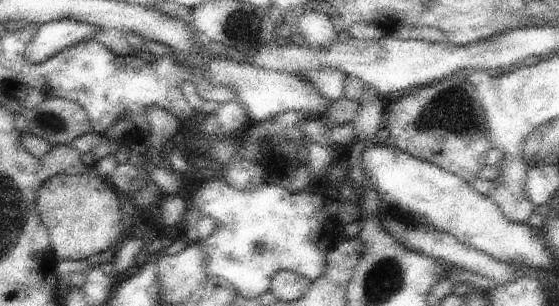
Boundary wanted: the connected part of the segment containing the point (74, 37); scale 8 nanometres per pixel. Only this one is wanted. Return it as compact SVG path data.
M72 19L45 22L37 26L31 43L25 49L27 63L41 65L64 49L94 38L98 29L90 23Z

